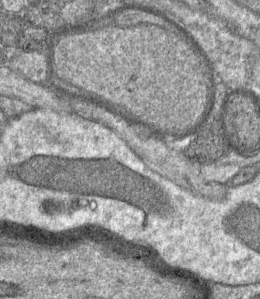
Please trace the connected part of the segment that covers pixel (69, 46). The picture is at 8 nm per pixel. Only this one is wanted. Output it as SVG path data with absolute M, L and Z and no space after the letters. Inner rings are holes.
M142 24L134 28L107 25L84 33L64 36L54 47L55 80L62 89L83 89L115 103L138 119L171 136L181 136L203 116L209 81L206 69L185 38L170 24Z

